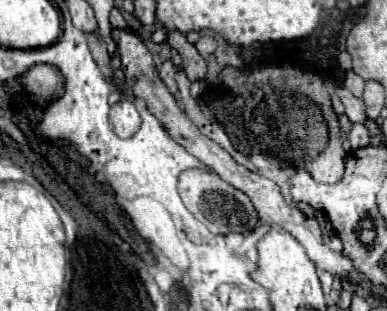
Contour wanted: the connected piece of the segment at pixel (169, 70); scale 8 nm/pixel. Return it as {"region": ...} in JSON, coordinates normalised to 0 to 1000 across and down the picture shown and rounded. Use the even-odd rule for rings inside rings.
{"region":[[[429,190],[424,203],[419,203],[419,215],[408,222],[408,241],[413,241],[413,254],[429,267],[429,280],[455,305],[455,267],[450,267],[450,241],[455,241],[455,215],[444,209],[444,196],[439,190]]]}

